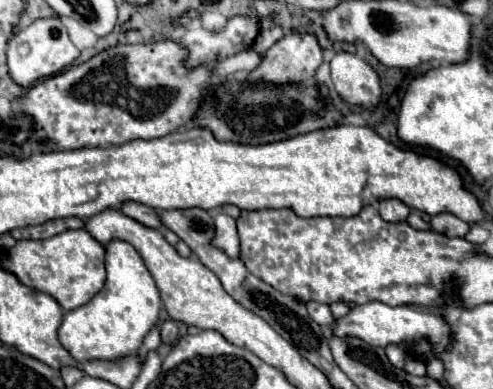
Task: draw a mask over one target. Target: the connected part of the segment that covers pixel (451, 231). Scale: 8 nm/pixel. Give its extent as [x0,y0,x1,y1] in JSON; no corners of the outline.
[431,214,469,236]

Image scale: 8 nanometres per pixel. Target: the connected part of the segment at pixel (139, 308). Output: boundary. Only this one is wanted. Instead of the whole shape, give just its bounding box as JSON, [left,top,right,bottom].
[59,240,161,360]

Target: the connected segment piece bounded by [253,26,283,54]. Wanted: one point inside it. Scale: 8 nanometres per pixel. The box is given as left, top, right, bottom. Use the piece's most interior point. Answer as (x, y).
(266, 38)

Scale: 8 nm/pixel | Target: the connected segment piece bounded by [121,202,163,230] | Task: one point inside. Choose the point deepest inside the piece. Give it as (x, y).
(144, 214)

